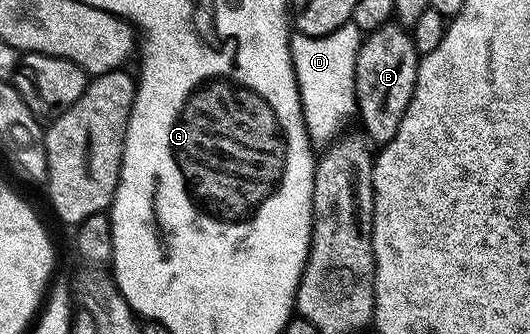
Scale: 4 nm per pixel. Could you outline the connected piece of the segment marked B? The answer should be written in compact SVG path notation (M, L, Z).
M395 21L362 36L355 62L355 106L357 119L363 122L362 130L372 144L382 145L397 137L401 117L413 97L420 58L410 30Z

